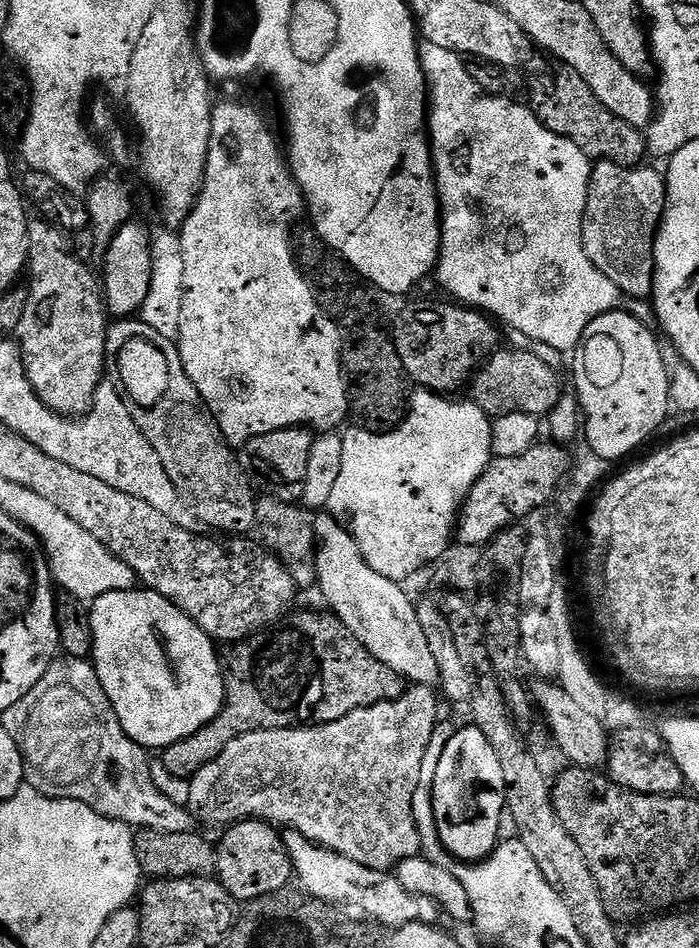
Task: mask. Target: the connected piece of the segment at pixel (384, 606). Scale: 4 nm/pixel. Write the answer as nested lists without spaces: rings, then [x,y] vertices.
[[[320,514],[315,517],[316,538],[316,578],[318,589],[329,604],[331,615],[337,616],[354,636],[362,642],[370,654],[374,654],[380,662],[386,662],[392,670],[404,676],[405,681],[416,686],[432,686],[439,681],[438,662],[434,662],[434,654],[430,654],[430,642],[426,642],[426,634],[422,634],[420,619],[416,613],[417,605],[403,592],[401,585],[390,578],[382,578],[378,570],[374,570],[360,553],[351,531],[343,523],[340,524],[332,516]]]

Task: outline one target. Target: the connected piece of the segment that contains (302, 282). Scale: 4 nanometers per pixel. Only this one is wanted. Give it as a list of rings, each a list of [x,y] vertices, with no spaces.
[[[228,100],[225,104],[217,103],[212,109],[212,129],[210,130],[210,150],[206,158],[206,170],[204,171],[204,185],[200,188],[200,197],[196,199],[196,205],[193,206],[192,212],[184,225],[179,229],[178,235],[180,245],[182,246],[182,262],[186,262],[186,278],[184,279],[184,297],[182,298],[182,318],[180,319],[180,334],[178,337],[178,347],[180,349],[180,357],[182,358],[182,366],[186,366],[186,374],[190,378],[190,382],[194,382],[194,386],[198,390],[200,399],[204,401],[204,405],[214,414],[214,418],[218,422],[218,426],[222,430],[222,434],[228,439],[229,444],[233,446],[242,446],[246,442],[250,442],[252,436],[261,436],[262,434],[270,434],[274,430],[282,430],[283,428],[299,428],[307,426],[309,429],[315,430],[317,433],[323,434],[339,429],[340,423],[344,419],[349,419],[350,409],[348,406],[348,387],[344,385],[344,369],[342,367],[342,332],[341,329],[328,317],[324,307],[320,305],[317,293],[312,293],[309,277],[302,271],[301,265],[298,263],[297,253],[294,251],[294,240],[292,244],[292,227],[296,224],[296,219],[300,215],[305,215],[306,201],[303,192],[300,190],[300,183],[296,177],[292,175],[292,169],[286,159],[285,149],[282,147],[282,140],[272,133],[272,128],[268,125],[268,120],[264,117],[264,112],[260,108],[255,108],[252,104],[243,104],[240,100]]]

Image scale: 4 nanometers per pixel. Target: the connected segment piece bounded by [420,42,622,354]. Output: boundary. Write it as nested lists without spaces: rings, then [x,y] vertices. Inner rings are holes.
[[[424,42],[420,45],[420,65],[424,68],[424,78],[428,81],[430,89],[430,107],[426,113],[426,135],[428,138],[428,146],[432,150],[432,171],[436,178],[436,194],[440,198],[440,259],[434,269],[435,279],[440,279],[440,284],[449,292],[453,301],[459,302],[467,307],[477,309],[493,318],[504,316],[504,320],[509,324],[512,332],[521,332],[531,338],[542,342],[546,346],[554,346],[554,350],[558,350],[561,354],[571,353],[579,348],[580,340],[584,336],[586,326],[590,326],[590,322],[594,322],[594,318],[598,318],[607,312],[615,312],[621,307],[622,293],[618,290],[618,286],[614,286],[614,282],[610,282],[610,278],[606,278],[606,274],[602,274],[602,270],[598,270],[598,266],[594,266],[594,262],[590,260],[586,254],[586,246],[584,245],[584,215],[586,214],[586,202],[588,201],[588,187],[590,186],[590,178],[592,177],[593,161],[588,159],[586,154],[582,154],[582,150],[578,150],[578,146],[574,146],[574,142],[570,142],[566,138],[562,138],[558,134],[554,134],[546,125],[536,117],[536,113],[532,111],[527,103],[515,104],[514,101],[508,100],[504,96],[490,96],[483,92],[474,82],[474,78],[470,78],[470,70],[466,63],[465,57],[454,50],[445,50],[442,46],[434,46],[433,44]]]

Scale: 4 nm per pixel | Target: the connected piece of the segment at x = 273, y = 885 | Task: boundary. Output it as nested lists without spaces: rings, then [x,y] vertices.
[[[241,820],[231,825],[216,844],[216,876],[233,901],[245,902],[291,885],[294,871],[283,835],[263,820]]]

